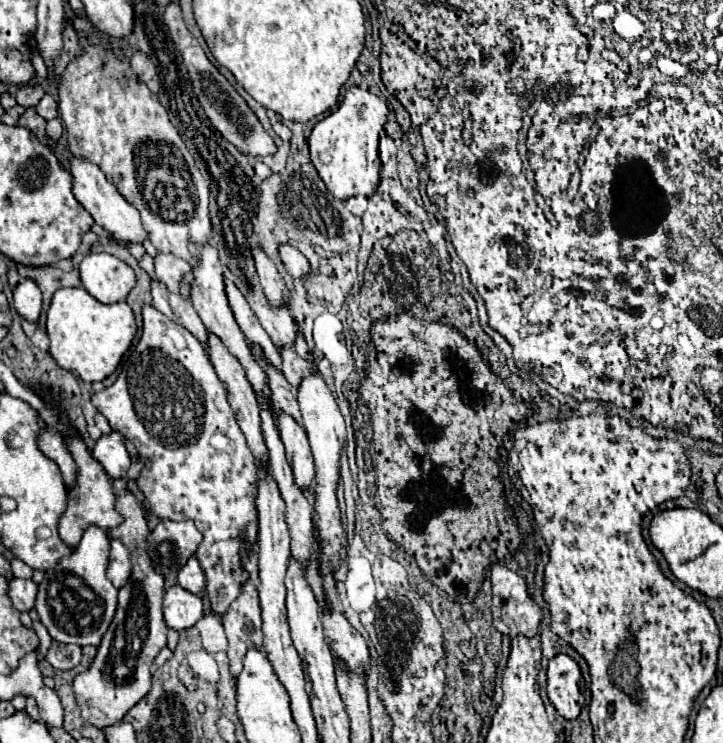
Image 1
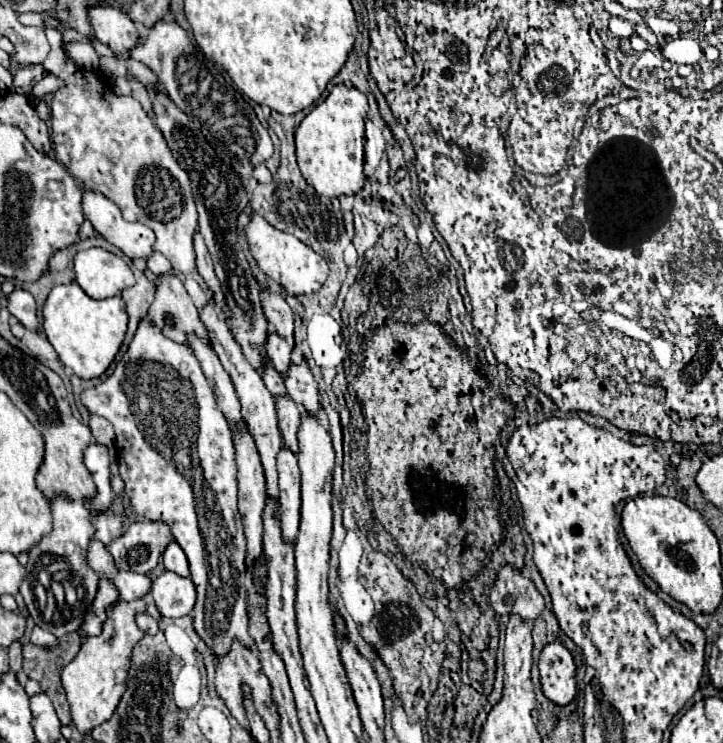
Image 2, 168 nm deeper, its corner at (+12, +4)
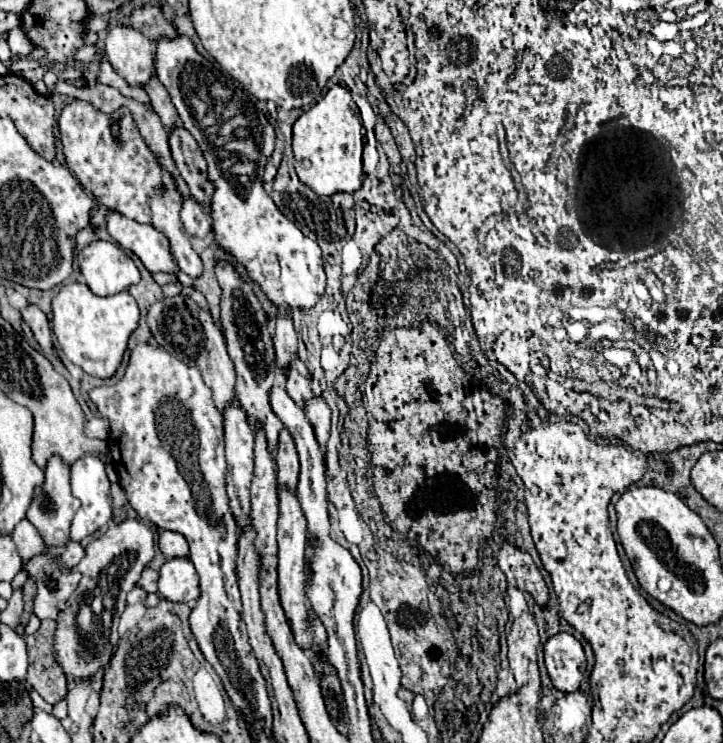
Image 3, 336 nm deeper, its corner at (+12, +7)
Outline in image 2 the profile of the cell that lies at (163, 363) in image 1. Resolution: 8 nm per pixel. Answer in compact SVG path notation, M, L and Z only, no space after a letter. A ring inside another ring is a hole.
M144 317L138 323L138 331L128 345L126 355L116 363L114 373L98 387L86 389L80 399L90 413L100 415L114 425L120 477L126 483L126 493L130 495L134 511L150 521L166 521L172 527L176 543L188 557L190 579L198 591L194 605L196 633L218 657L228 653L234 637L242 645L252 647L246 613L246 537L238 513L238 469L232 431L224 413L216 407L212 389L208 387L196 357L190 353L190 347L168 339L160 327ZM202 525L208 525L208 539L202 537Z

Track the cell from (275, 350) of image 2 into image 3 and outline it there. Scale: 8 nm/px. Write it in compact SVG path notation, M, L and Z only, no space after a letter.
M292 366L286 372L286 392L300 406L304 406L304 402L308 402L314 396L312 388L310 388L310 382L304 376L300 376Z

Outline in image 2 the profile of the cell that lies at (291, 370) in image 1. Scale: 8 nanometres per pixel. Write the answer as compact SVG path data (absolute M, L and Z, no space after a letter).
M306 363L302 365L290 365L288 375L284 377L286 393L296 401L296 405L312 415L318 413L320 401L318 401L318 385L308 369Z

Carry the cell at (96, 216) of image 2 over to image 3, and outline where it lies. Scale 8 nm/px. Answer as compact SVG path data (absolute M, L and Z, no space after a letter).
M112 212L108 216L108 232L124 250L134 252L152 274L180 272L172 256L168 238L156 228L152 228L152 224L140 224L118 212Z

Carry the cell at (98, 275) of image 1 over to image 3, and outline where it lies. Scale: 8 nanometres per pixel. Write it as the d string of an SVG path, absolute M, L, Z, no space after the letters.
M96 240L80 252L80 270L96 296L112 296L140 282L134 260L114 242Z

